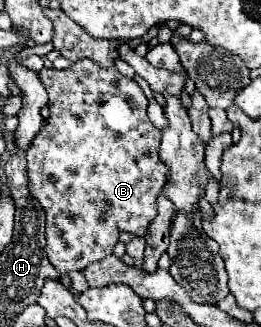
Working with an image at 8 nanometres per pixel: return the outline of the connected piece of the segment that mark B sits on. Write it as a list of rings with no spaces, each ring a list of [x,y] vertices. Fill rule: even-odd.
[[[81,59],[81,61],[75,61],[69,69],[63,69],[63,71],[57,71],[57,69],[41,69],[39,71],[39,77],[49,93],[49,109],[51,109],[51,117],[43,123],[41,131],[35,135],[31,147],[27,149],[27,175],[29,175],[29,191],[31,195],[41,203],[41,207],[45,209],[45,215],[47,215],[47,255],[49,255],[49,261],[51,265],[61,273],[61,275],[67,275],[71,271],[79,271],[83,269],[85,265],[93,263],[93,261],[99,261],[107,255],[113,253],[113,247],[119,243],[119,235],[125,233],[125,231],[131,231],[139,237],[143,237],[151,225],[151,221],[157,217],[157,195],[159,191],[165,187],[167,183],[167,165],[161,161],[159,157],[159,143],[161,143],[161,131],[149,121],[147,117],[147,97],[143,95],[141,87],[129,79],[129,77],[123,77],[115,67],[109,67],[109,69],[103,69],[99,67],[93,59]]]

